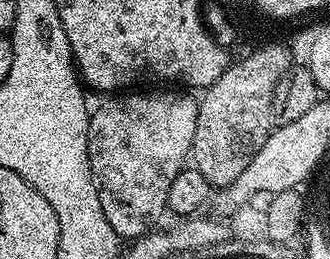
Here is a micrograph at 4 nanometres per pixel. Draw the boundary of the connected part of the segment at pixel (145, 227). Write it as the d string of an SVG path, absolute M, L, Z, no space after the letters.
M165 88L158 90L161 90L158 94L131 92L108 97L111 99L90 113L86 144L89 148L91 173L96 180L96 186L99 187L99 199L105 218L121 240L141 238L156 227L155 222L167 210L169 187L177 173L186 167L191 153L199 111L198 101L179 90L176 90L177 92L167 92L165 90L168 89Z

